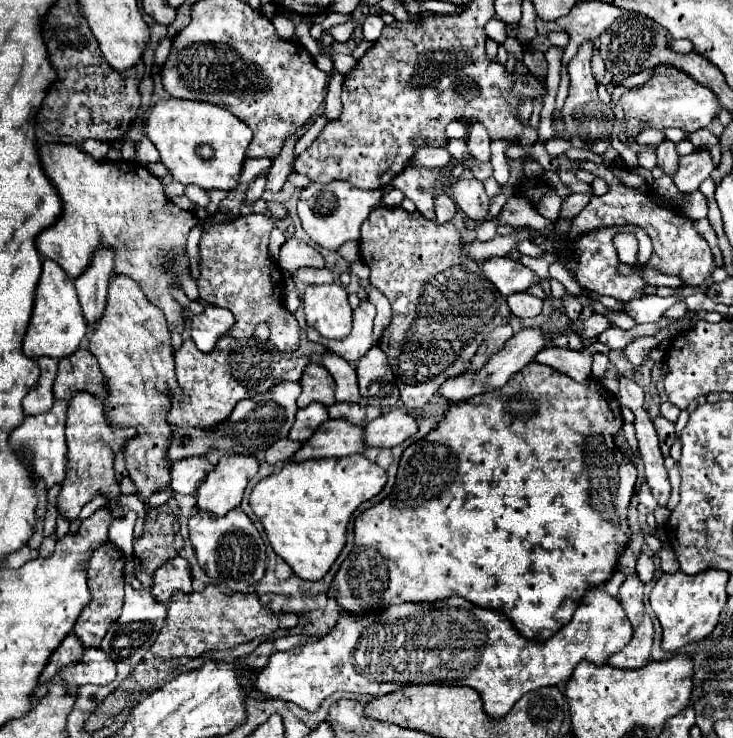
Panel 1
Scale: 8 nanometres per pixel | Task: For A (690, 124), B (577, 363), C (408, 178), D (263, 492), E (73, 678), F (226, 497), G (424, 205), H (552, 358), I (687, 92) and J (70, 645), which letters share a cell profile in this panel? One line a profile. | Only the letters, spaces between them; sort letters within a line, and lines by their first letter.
A I
B H
C G
D
E
F
J

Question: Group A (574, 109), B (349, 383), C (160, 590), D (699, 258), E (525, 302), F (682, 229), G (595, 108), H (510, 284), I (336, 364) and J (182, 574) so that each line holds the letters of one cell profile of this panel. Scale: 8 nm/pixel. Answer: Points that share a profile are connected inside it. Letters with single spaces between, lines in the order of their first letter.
A G
B I
C J
D F
E
H

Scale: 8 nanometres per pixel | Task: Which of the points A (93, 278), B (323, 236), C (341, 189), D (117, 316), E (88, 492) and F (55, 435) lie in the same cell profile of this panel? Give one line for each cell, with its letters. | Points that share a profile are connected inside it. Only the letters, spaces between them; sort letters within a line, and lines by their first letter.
A
B C
D
E
F

